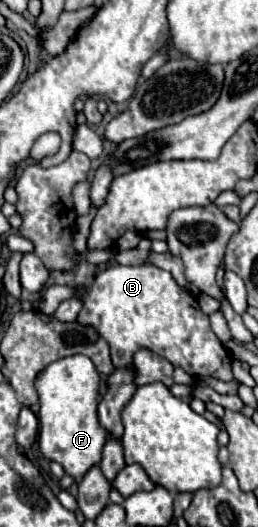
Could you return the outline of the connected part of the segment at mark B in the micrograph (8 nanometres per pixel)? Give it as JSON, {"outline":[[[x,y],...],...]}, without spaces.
{"outline":[[[152,264],[110,266],[102,270],[84,298],[78,322],[94,326],[102,334],[116,368],[132,368],[134,354],[148,348],[174,366],[184,368],[190,376],[214,376],[224,382],[234,380],[230,368],[232,356],[212,332],[208,316],[200,310],[196,298],[186,288],[180,288],[170,272]]]}

